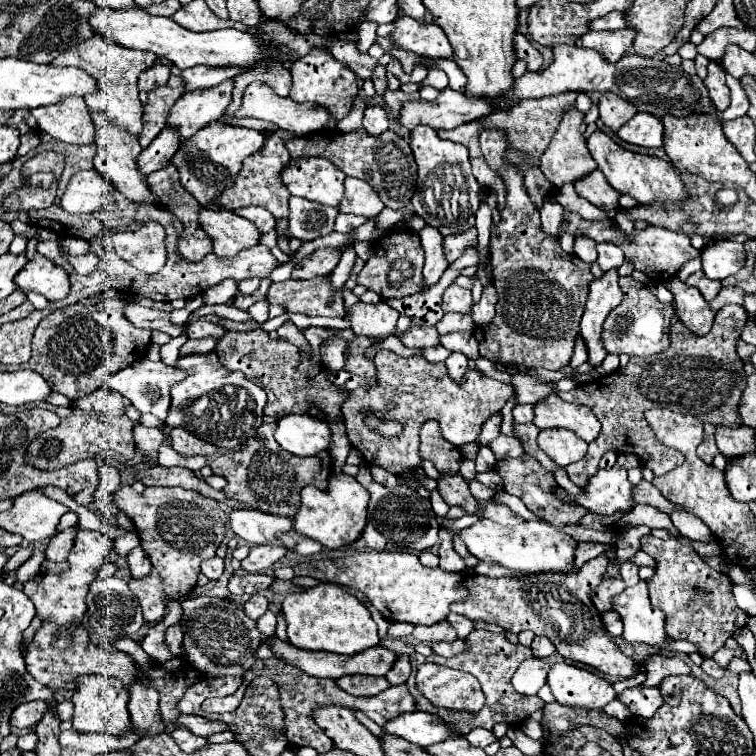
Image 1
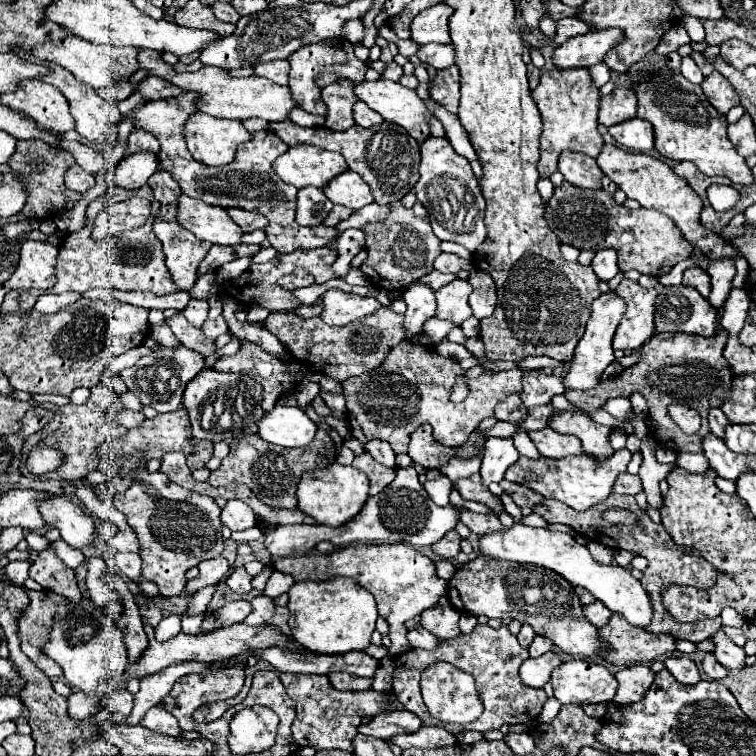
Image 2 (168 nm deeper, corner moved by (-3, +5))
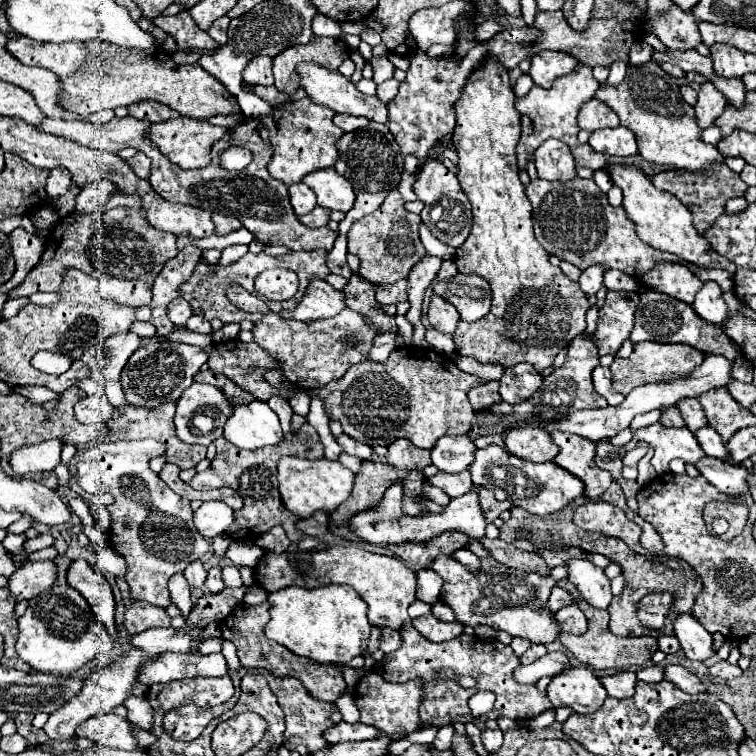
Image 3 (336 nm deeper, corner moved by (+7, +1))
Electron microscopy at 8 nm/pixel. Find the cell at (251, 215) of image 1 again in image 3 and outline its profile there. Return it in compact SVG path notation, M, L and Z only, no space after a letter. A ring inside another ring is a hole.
M216 212L212 214L212 222L216 224L216 234L220 234L220 236L226 236L226 234L242 228L240 220L236 220L232 216L222 216L222 214L216 214Z

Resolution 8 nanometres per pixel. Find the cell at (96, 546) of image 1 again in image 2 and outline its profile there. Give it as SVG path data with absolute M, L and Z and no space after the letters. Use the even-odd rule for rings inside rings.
M50 494L50 500L42 500L38 508L46 524L58 528L62 538L70 546L80 550L82 546L88 546L94 540L96 526L94 526L92 516L84 512L78 504L70 502L68 496Z

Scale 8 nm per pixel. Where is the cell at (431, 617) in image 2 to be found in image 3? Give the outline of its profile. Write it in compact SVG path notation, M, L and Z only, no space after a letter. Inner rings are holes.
M434 616L414 618L412 624L414 624L414 628L416 628L424 638L428 638L428 640L432 640L432 642L452 640L452 638L460 636L460 634L462 634L462 628L464 628L464 624L460 624L460 622L448 624L448 622L442 622L442 620L438 620L438 618L434 618Z

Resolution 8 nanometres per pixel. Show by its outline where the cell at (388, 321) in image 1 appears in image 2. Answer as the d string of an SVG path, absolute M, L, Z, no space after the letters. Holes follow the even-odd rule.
M336 288L324 292L322 304L324 310L320 318L330 326L346 326L380 308L380 302L373 297L360 296Z

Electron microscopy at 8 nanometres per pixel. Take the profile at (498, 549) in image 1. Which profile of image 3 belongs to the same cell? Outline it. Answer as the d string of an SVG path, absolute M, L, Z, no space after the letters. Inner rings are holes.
M568 560L568 582L576 586L580 596L594 608L606 610L612 602L612 590L610 590L610 578L604 574L602 568L594 566L590 560Z

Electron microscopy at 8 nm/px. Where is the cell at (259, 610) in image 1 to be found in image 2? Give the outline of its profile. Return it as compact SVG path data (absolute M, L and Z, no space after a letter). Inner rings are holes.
M236 600L236 602L228 602L226 606L214 610L214 612L208 612L204 616L204 622L200 626L200 632L206 634L206 632L212 632L212 630L218 630L218 628L224 628L224 626L232 626L236 622L242 622L248 614L250 614L250 602L248 600Z

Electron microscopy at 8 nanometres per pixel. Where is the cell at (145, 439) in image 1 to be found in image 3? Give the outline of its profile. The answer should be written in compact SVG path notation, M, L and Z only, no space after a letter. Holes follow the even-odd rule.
M96 394L96 396L86 396L84 400L80 400L80 404L76 404L74 412L82 424L106 426L108 420L112 420L116 408L108 402L108 398L104 394Z

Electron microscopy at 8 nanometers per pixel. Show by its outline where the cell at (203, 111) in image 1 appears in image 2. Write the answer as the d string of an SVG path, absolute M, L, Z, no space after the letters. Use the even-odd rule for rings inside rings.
M184 92L178 98L172 100L156 100L146 102L142 110L132 110L122 120L130 118L134 122L134 128L142 128L144 132L150 132L160 142L160 162L158 170L170 172L174 180L178 182L182 194L198 200L206 200L220 208L242 208L242 210L256 210L268 218L268 226L264 228L266 238L270 238L270 246L274 246L280 254L294 252L298 248L322 248L336 240L338 232L330 226L300 226L296 222L296 188L288 186L286 182L278 180L276 172L272 170L272 162L278 158L278 152L286 152L288 144L278 140L274 132L260 132L252 134L252 140L244 144L244 150L236 152L236 158L222 166L220 170L214 170L206 164L198 164L184 142L182 126L188 120L190 114L196 110L198 96L194 92Z

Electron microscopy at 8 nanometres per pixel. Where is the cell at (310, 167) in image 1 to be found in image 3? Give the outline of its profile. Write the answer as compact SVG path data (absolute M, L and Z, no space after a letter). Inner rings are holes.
M302 98L280 104L278 108L274 108L272 118L268 116L262 120L270 130L270 142L274 146L274 156L268 164L268 172L272 174L272 178L290 186L300 182L310 172L332 168L336 164L338 160L336 140L344 132L332 122L332 116L334 116L332 108L316 104L310 98Z

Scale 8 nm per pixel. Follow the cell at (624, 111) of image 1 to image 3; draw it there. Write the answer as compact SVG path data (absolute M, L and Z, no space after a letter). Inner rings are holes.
M598 98L588 100L578 114L578 126L588 132L594 132L600 128L612 128L618 124L620 124L618 114L608 104L602 104L602 100Z

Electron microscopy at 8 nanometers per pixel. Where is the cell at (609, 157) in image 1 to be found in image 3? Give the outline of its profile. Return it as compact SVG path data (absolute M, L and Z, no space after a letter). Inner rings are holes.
M608 164L608 166L604 166L604 170L608 170L612 182L624 192L622 206L624 206L628 218L636 224L636 232L642 242L646 242L648 246L652 246L656 250L672 252L678 258L688 260L702 268L722 268L722 270L728 270L730 274L736 272L736 264L732 264L728 258L720 256L716 250L712 250L712 246L708 246L708 240L696 232L696 228L692 224L692 214L688 212L686 206L682 206L682 202L674 194L652 186L652 180L636 166Z

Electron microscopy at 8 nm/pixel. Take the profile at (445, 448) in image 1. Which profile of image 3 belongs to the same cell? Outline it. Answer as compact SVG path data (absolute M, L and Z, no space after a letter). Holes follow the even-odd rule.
M408 438L394 440L388 446L386 460L388 460L388 464L392 464L394 468L400 468L400 470L424 470L428 464L432 464L430 452L414 446Z

